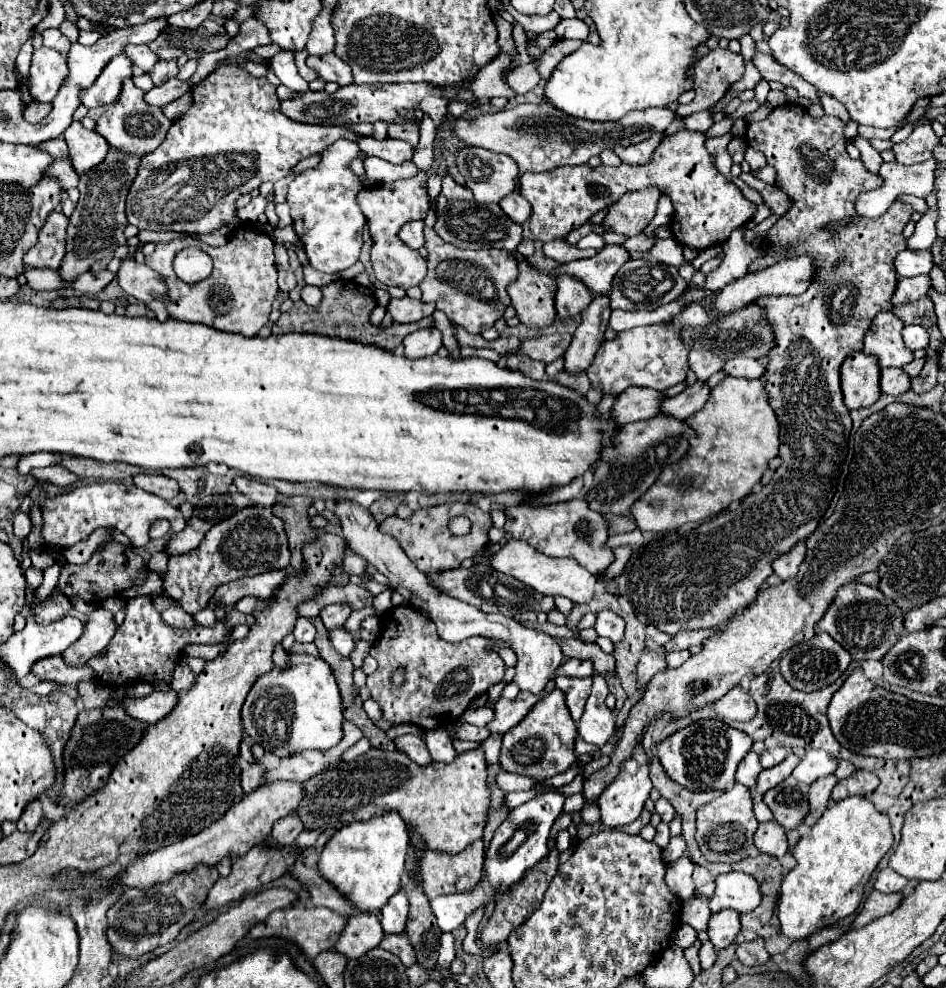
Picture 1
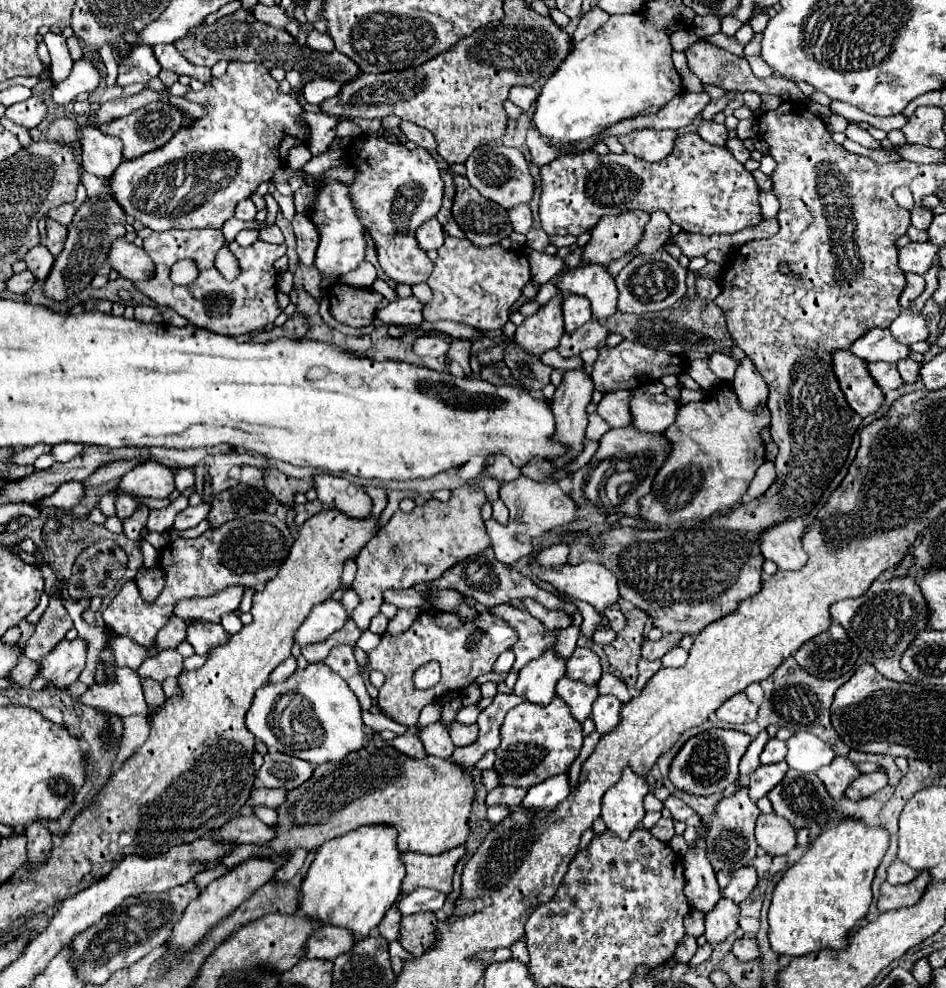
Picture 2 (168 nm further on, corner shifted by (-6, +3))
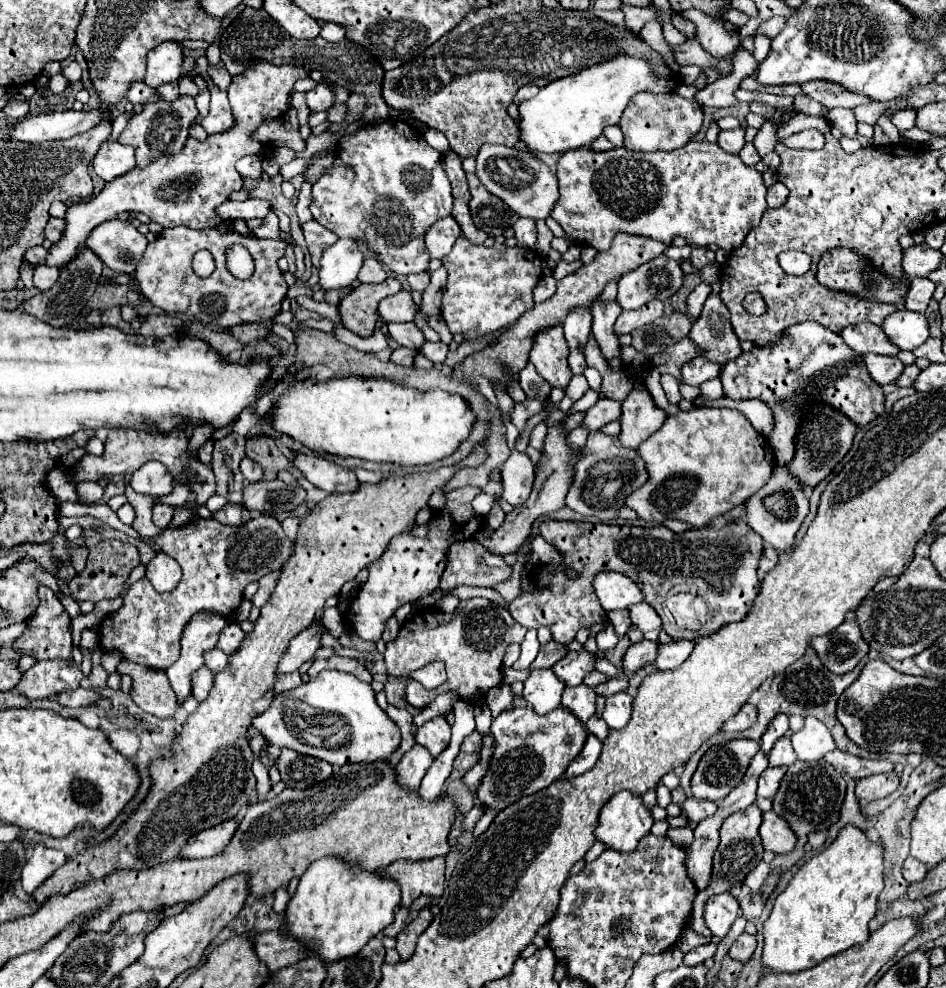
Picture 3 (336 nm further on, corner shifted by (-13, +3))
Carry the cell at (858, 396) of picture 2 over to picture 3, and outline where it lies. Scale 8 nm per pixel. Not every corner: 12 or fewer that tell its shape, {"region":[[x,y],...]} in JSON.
{"region":[[818,322],[720,368],[724,396],[772,410],[794,458],[804,398],[858,428],[884,412],[862,356]]}

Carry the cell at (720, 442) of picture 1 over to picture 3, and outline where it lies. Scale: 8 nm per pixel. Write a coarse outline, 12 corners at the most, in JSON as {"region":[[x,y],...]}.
{"region":[[744,414],[668,416],[638,448],[638,518],[694,528],[768,482]]}

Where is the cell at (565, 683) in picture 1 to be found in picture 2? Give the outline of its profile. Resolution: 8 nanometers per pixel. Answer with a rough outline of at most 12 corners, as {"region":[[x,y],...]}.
{"region":[[563,676],[557,696],[569,704],[575,720],[589,718],[599,696],[597,684]]}

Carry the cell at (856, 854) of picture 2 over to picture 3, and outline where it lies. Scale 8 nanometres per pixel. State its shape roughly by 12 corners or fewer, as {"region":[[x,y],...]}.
{"region":[[856,826],[764,922],[762,966],[808,970],[868,940],[882,850]]}

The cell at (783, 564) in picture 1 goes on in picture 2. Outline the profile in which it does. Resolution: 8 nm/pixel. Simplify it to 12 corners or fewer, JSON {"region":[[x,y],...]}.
{"region":[[785,520],[761,536],[761,554],[779,570],[807,562],[803,520]]}

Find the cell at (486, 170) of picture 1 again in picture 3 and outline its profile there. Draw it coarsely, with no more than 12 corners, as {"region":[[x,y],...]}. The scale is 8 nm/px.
{"region":[[486,144],[476,176],[518,216],[544,220],[558,180],[524,148]]}

